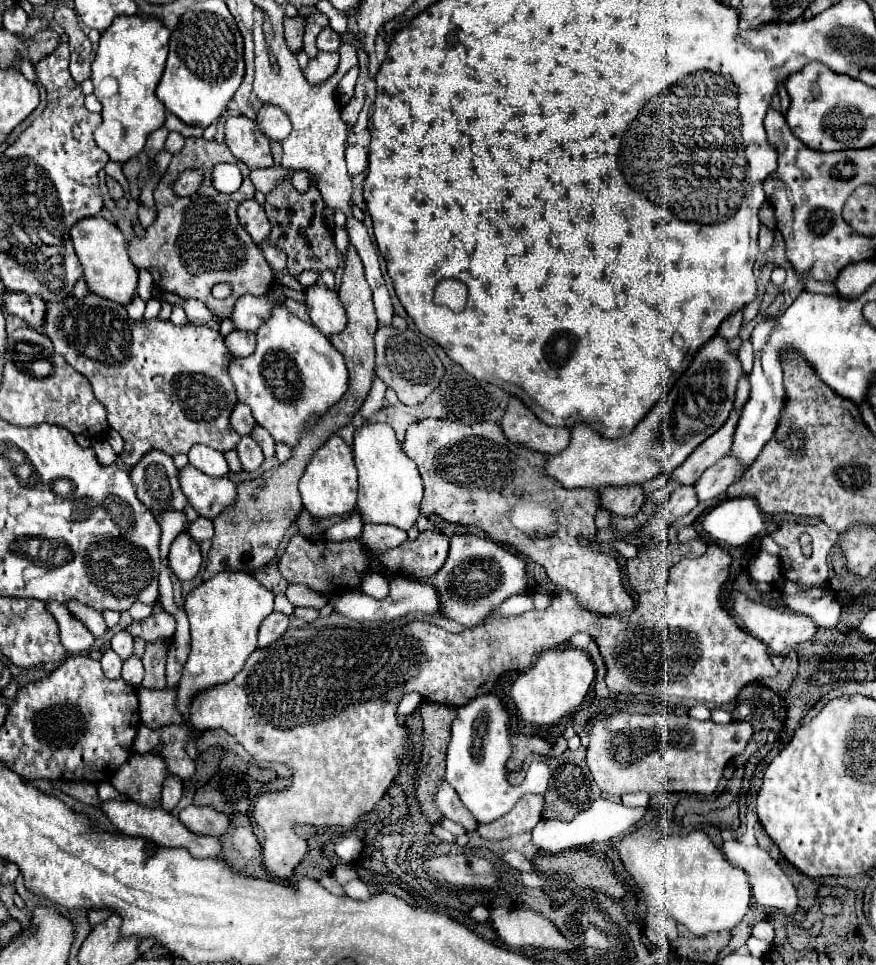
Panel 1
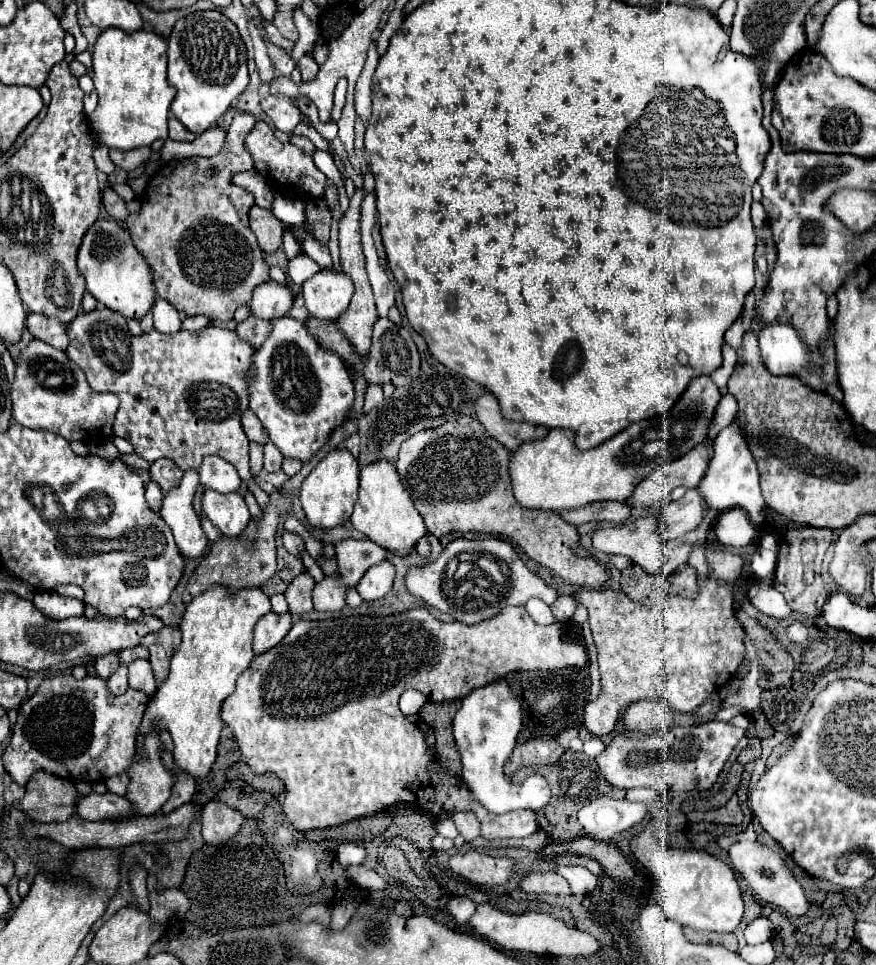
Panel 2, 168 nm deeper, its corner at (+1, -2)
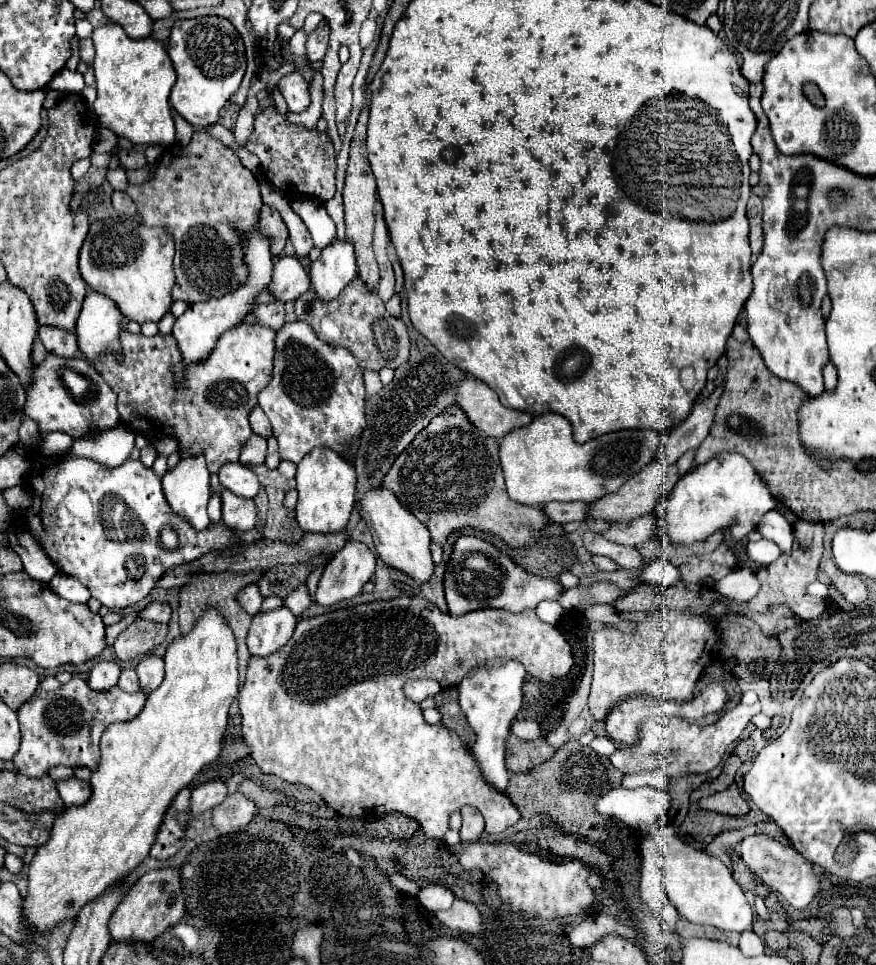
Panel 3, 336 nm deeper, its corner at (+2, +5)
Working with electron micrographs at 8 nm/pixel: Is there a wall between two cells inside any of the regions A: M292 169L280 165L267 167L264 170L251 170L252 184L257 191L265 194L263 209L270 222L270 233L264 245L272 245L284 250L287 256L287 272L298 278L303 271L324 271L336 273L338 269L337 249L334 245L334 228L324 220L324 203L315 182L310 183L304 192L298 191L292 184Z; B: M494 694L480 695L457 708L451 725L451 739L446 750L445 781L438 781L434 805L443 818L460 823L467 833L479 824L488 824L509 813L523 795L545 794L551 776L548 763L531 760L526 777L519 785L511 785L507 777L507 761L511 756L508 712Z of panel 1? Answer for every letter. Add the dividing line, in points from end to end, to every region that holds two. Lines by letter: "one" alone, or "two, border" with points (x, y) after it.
A: two, border (290, 176), (280, 178), (269, 191), (264, 193)
B: two, border (445, 779), (455, 791), (459, 800), (472, 813), (478, 824)

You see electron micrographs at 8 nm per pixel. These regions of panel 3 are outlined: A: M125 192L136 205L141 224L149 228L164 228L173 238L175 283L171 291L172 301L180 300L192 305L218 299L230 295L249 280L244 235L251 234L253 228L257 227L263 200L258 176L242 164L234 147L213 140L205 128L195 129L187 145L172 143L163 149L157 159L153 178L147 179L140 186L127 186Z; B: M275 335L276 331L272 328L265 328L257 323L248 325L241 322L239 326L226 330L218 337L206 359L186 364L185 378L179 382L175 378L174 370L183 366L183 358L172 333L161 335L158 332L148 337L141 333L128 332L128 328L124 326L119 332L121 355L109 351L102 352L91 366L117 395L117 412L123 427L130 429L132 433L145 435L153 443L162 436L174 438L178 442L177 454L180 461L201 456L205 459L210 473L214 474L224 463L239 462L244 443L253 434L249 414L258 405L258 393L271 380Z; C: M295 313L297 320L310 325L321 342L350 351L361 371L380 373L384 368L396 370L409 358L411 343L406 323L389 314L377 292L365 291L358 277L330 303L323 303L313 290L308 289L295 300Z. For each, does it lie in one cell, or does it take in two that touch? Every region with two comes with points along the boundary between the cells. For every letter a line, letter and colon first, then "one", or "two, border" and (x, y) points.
A: one
B: one
C: one

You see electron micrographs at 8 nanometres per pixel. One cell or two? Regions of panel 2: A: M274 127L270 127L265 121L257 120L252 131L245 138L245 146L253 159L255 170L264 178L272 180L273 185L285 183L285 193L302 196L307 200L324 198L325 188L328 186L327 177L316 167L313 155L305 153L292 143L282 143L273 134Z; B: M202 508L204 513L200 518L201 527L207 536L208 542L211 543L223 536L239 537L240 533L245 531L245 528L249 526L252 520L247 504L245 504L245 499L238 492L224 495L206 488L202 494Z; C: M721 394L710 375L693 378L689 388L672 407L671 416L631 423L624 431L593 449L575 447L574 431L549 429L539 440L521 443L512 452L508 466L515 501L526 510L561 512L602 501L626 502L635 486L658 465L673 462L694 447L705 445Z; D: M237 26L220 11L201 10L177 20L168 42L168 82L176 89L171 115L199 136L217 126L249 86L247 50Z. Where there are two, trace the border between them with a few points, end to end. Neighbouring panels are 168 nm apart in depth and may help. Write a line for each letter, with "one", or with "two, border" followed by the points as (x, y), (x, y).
A: one
B: two, border (203, 515), (213, 524), (223, 535)
C: one
D: one

